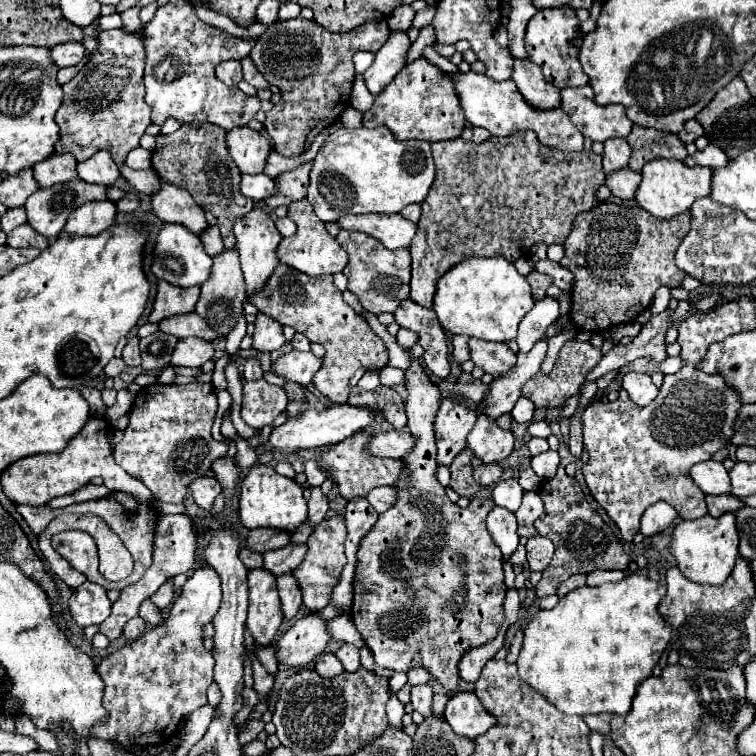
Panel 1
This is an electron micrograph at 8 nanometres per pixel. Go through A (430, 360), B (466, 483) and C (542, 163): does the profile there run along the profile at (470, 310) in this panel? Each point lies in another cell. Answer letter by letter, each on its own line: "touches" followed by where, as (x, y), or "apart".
A: touches (438, 320)
B: apart
C: touches (459, 263)

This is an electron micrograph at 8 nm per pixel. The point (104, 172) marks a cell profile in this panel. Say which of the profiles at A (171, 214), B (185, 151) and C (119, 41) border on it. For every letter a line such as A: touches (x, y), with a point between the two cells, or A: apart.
A: apart
B: apart
C: touches (97, 151)

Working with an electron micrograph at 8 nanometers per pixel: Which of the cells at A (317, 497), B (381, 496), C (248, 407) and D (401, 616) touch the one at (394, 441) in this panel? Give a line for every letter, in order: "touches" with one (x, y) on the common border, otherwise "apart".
A: apart
B: apart
C: apart
D: touches (413, 442)

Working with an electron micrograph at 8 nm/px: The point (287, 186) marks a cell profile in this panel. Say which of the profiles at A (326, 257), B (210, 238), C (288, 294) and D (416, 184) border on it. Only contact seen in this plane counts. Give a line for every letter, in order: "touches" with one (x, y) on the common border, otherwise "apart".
A: touches (297, 199)
B: apart
C: apart
D: touches (309, 178)

